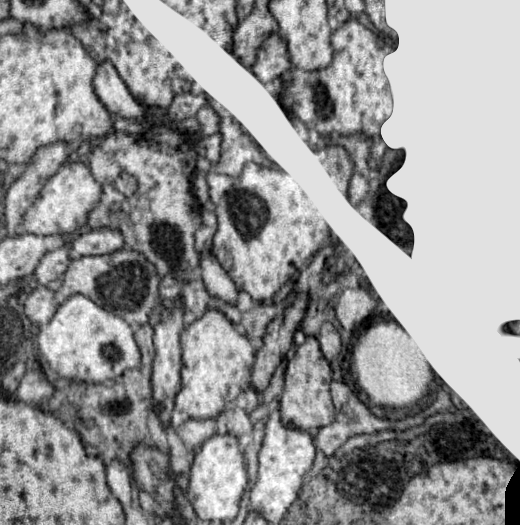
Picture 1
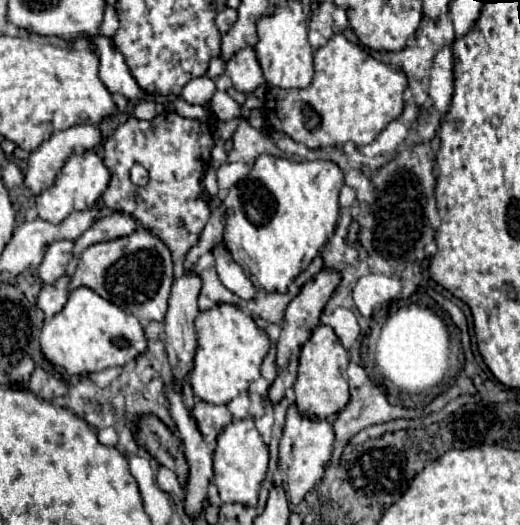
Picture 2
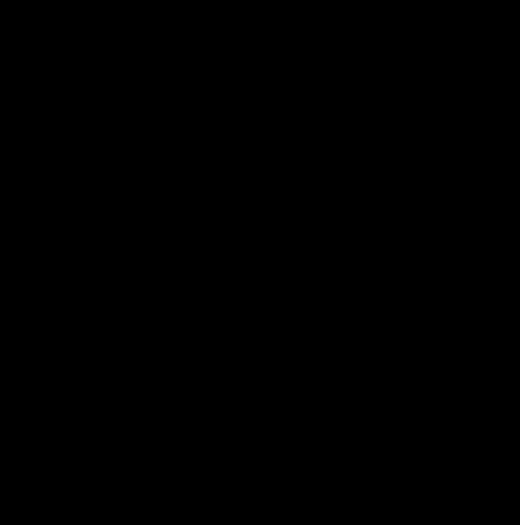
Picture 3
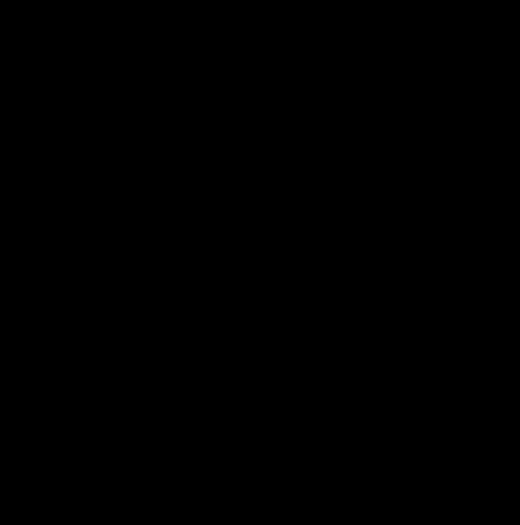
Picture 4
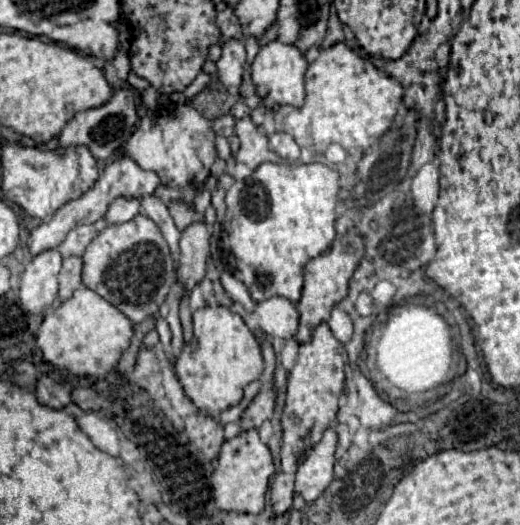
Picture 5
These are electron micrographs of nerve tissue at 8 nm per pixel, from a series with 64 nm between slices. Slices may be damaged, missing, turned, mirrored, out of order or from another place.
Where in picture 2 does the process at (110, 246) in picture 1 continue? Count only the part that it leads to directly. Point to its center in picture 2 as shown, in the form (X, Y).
(113, 227)

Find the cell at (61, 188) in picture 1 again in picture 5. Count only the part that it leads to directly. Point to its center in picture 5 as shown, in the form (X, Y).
(42, 182)

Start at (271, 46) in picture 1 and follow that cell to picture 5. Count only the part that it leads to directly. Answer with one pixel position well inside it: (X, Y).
(231, 67)

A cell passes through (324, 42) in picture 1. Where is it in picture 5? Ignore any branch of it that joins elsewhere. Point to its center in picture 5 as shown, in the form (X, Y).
(279, 71)

